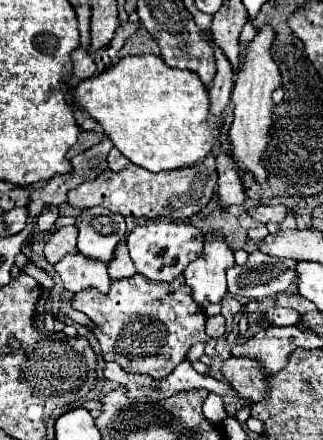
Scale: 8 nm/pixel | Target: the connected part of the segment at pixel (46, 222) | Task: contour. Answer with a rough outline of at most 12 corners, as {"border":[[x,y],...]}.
{"border":[[46,206],[36,228],[48,232],[58,218],[58,206]]}

